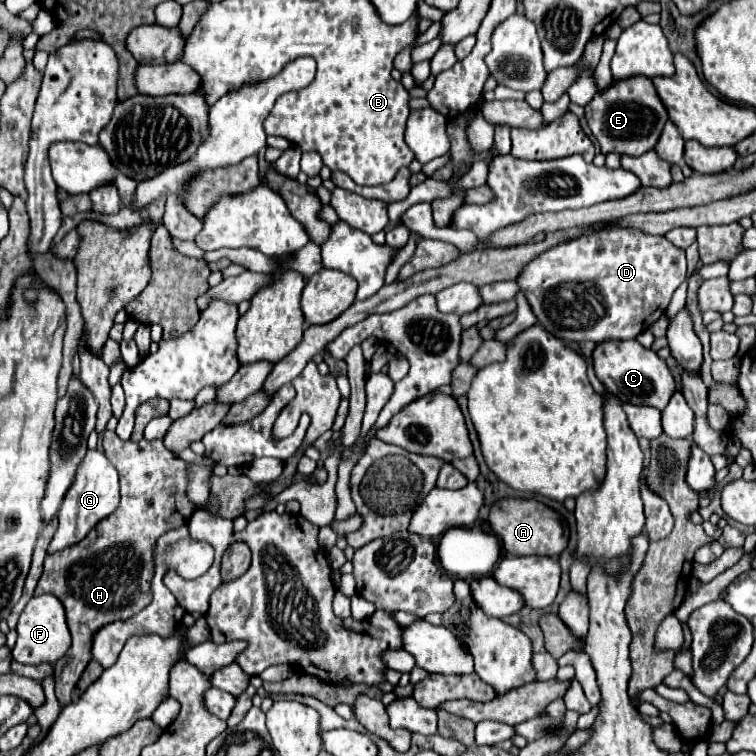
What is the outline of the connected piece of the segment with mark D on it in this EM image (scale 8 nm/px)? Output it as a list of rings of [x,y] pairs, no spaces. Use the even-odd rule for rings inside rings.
[[[612,228],[600,234],[588,234],[572,242],[554,246],[534,258],[516,278],[518,286],[526,292],[526,298],[542,328],[564,342],[604,342],[636,338],[666,312],[672,294],[684,280],[684,250],[672,246],[672,242],[668,242],[664,236],[652,236],[640,230],[626,228]]]

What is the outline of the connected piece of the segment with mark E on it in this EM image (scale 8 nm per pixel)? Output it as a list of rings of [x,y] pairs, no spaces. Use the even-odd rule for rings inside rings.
[[[632,76],[624,78],[622,82],[612,80],[612,84],[600,90],[586,108],[586,122],[600,144],[600,152],[606,154],[628,154],[640,156],[652,150],[662,134],[662,128],[668,120],[666,108],[660,104],[660,98],[654,90],[654,84],[646,76]]]

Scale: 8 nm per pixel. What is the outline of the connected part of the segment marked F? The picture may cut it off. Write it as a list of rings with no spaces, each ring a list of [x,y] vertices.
[[[52,594],[34,596],[26,604],[24,612],[20,614],[16,632],[18,632],[18,640],[16,640],[16,646],[12,650],[12,656],[20,664],[42,664],[42,662],[54,664],[56,660],[60,660],[60,656],[70,646],[70,632],[68,632],[68,626],[66,626],[64,606]]]

